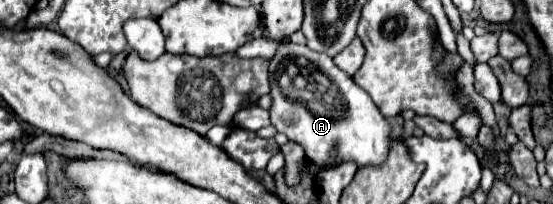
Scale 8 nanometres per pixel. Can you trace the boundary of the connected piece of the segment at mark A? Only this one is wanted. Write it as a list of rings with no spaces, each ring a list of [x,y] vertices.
[[[283,39],[277,53],[269,59],[269,83],[273,105],[271,123],[291,141],[305,147],[305,153],[317,165],[331,165],[331,151],[339,153],[337,163],[355,161],[357,167],[381,165],[391,145],[391,127],[373,99],[351,75],[341,71],[329,55],[311,51],[307,45],[295,45]]]

